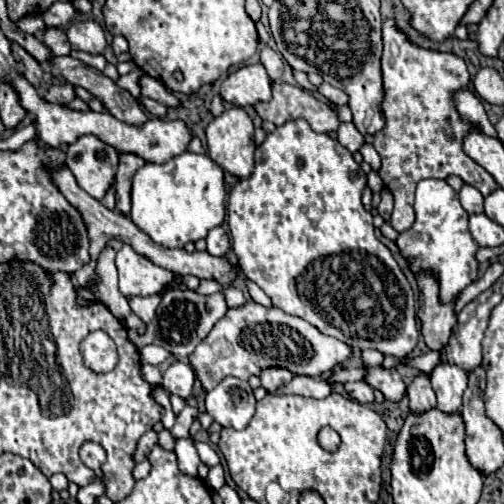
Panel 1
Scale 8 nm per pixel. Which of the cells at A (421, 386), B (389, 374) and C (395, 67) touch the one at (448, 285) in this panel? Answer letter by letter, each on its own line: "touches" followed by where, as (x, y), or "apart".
A: apart
B: apart
C: touches (413, 200)

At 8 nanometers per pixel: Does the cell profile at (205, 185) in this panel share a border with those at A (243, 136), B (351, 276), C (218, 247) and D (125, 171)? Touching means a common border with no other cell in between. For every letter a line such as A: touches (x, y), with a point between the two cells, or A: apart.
A: touches (215, 161)
B: touches (225, 206)
C: touches (211, 229)
D: touches (131, 187)

